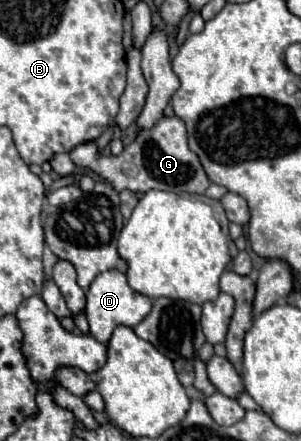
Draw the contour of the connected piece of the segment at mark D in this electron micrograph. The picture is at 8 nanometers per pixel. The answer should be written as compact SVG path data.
M115 269L111 271L105 271L101 275L95 277L95 281L91 283L89 291L87 291L87 307L85 307L85 315L87 315L87 321L89 321L89 327L91 327L91 335L101 341L101 343L107 343L113 329L117 325L125 325L125 327L135 327L139 325L151 311L153 307L153 301L137 291L133 291L127 283L127 277Z

